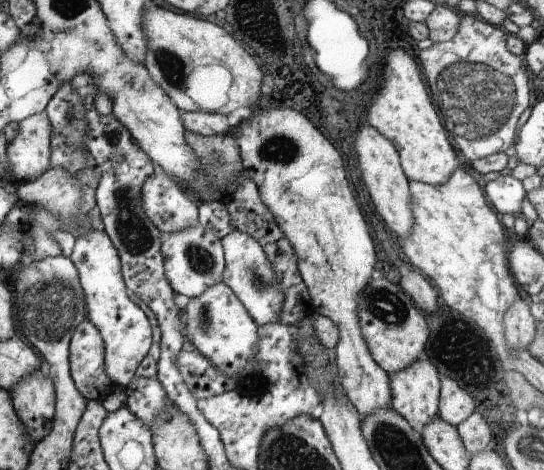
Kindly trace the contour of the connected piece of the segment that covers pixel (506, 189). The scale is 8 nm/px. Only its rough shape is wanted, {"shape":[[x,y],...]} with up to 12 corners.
{"shape":[[500,175],[485,184],[499,213],[522,215],[522,181]]}

